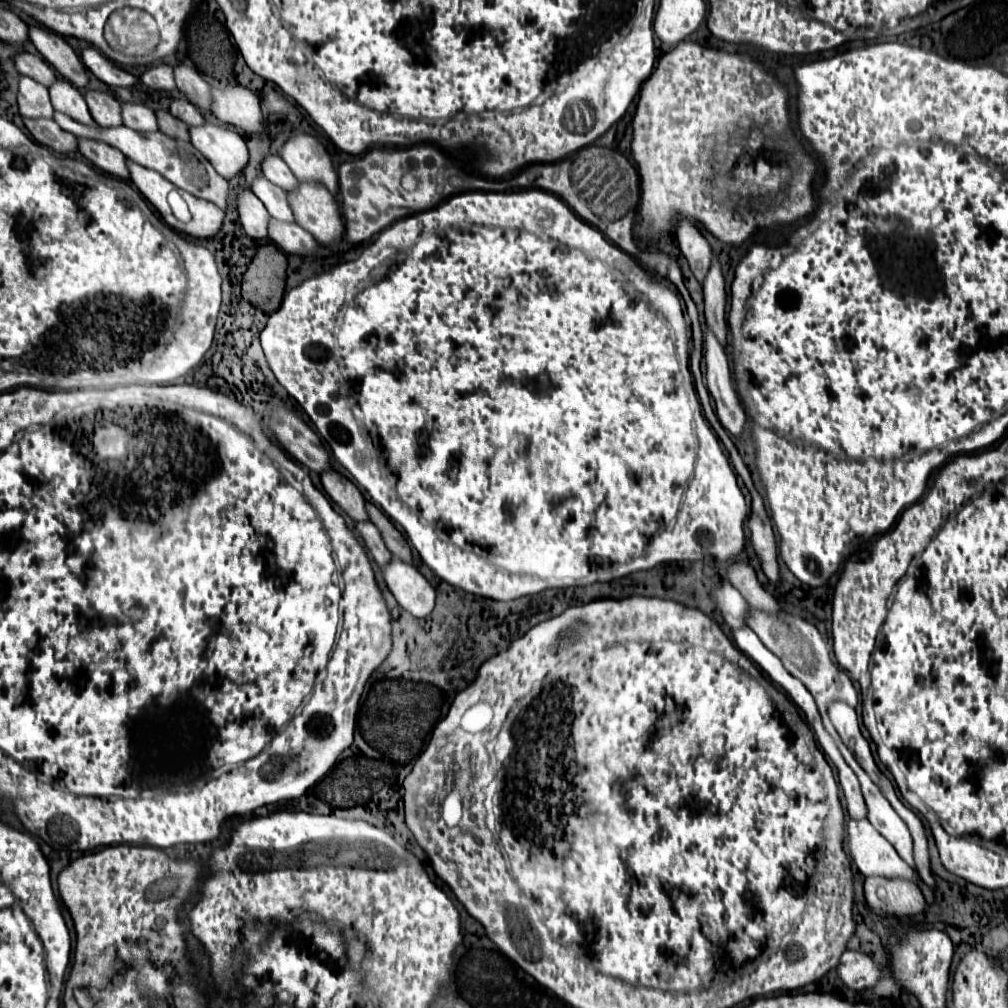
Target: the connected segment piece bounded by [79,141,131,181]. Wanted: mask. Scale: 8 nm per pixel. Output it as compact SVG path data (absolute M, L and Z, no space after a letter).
M79 141L81 155L99 171L113 175L121 181L129 181L129 169L123 153L117 149L111 149L109 145L99 145L99 141Z

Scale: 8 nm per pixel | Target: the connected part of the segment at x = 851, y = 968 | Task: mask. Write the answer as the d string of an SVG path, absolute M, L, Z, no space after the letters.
M845 951L839 961L839 977L841 981L855 991L871 989L881 979L881 967L873 961L871 955L861 951Z

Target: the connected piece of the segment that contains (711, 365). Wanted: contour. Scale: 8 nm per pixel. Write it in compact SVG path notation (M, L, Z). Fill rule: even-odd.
M709 329L705 335L705 363L707 363L707 389L715 399L715 413L721 425L731 435L739 437L743 433L747 415L733 387L727 355Z

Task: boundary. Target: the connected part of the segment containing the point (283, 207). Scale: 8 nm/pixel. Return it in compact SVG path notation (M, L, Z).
M261 177L261 179L255 179L253 193L263 201L263 205L269 211L271 217L275 217L279 221L285 221L285 223L295 221L293 211L291 211L289 203L287 203L287 195L283 193L283 189L279 189L277 185L271 185L271 181Z

